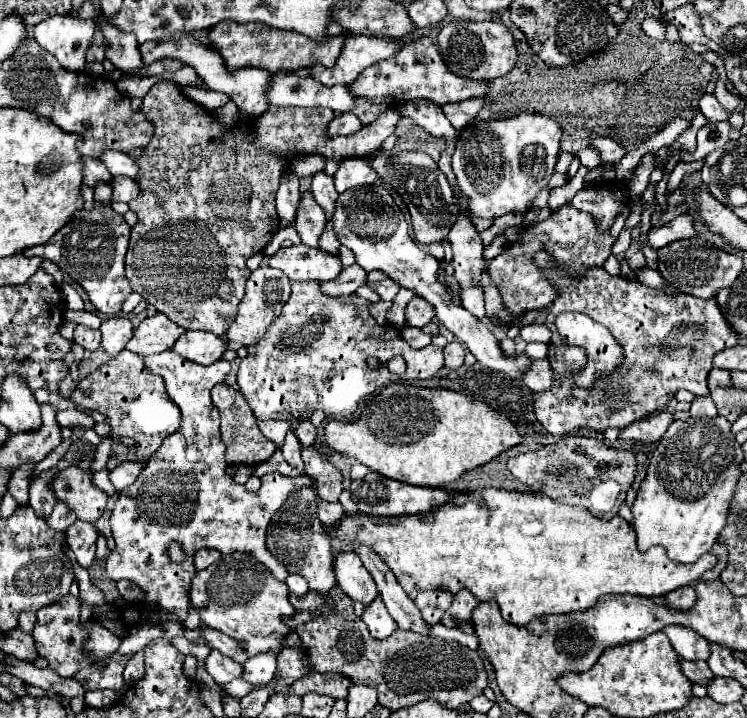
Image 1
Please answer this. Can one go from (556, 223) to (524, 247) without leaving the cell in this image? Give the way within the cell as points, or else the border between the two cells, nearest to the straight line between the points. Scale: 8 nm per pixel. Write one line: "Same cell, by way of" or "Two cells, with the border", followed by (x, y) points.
Same cell, by way of (535, 235)

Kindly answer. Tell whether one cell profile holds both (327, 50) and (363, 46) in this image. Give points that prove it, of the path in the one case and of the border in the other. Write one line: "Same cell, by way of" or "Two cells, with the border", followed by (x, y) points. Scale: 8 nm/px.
Two cells, with the border (310, 68), (319, 64), (325, 68), (332, 68), (335, 65), (336, 59), (340, 56), (341, 48), (347, 36)

